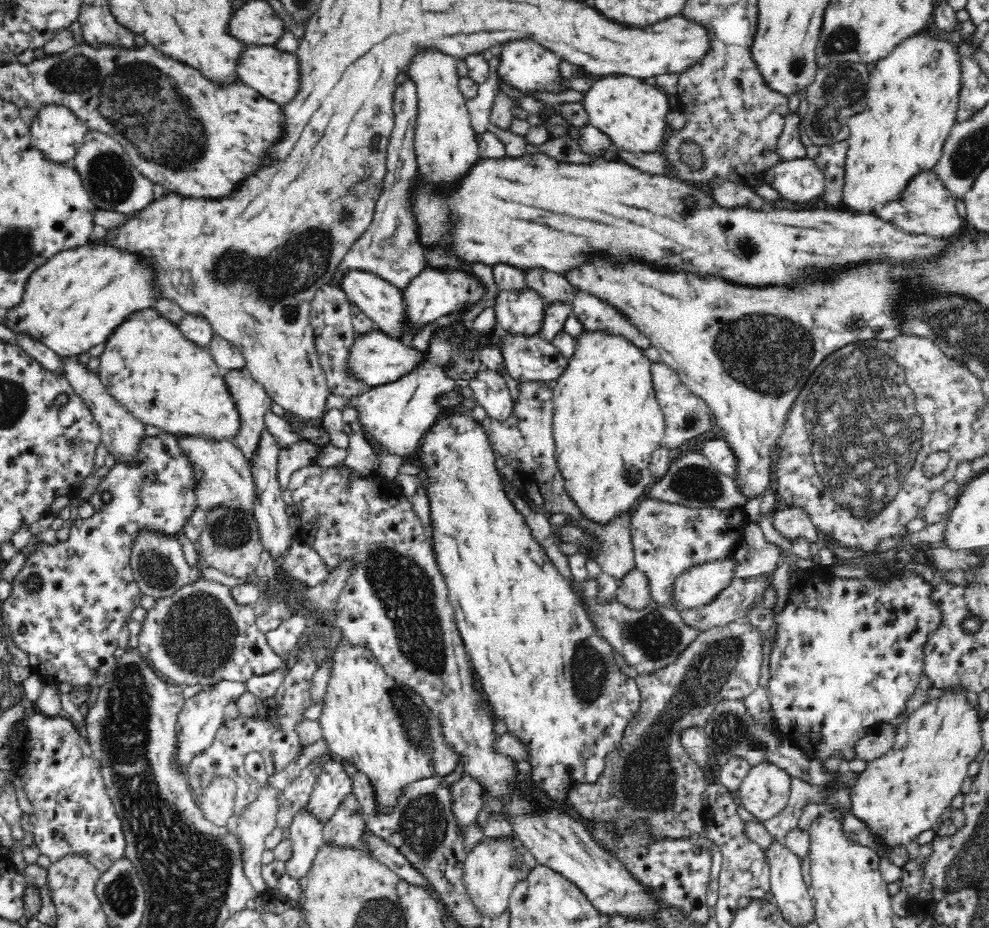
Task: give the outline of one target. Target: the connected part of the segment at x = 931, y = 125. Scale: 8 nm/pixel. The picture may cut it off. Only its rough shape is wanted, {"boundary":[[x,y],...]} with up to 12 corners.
{"boundary":[[931,27],[872,65],[842,204],[896,200],[957,121],[956,39]]}

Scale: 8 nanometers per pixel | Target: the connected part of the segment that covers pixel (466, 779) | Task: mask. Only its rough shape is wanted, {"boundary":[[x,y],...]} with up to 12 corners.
{"boundary":[[468,775],[451,784],[463,832],[482,808],[481,786]]}

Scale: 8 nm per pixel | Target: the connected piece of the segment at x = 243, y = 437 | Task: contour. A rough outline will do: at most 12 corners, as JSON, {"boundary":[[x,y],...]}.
{"boundary":[[245,369],[223,376],[240,419],[249,462],[273,399]]}

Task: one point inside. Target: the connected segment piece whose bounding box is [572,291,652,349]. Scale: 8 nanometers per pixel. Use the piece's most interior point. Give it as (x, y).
(594, 314)

